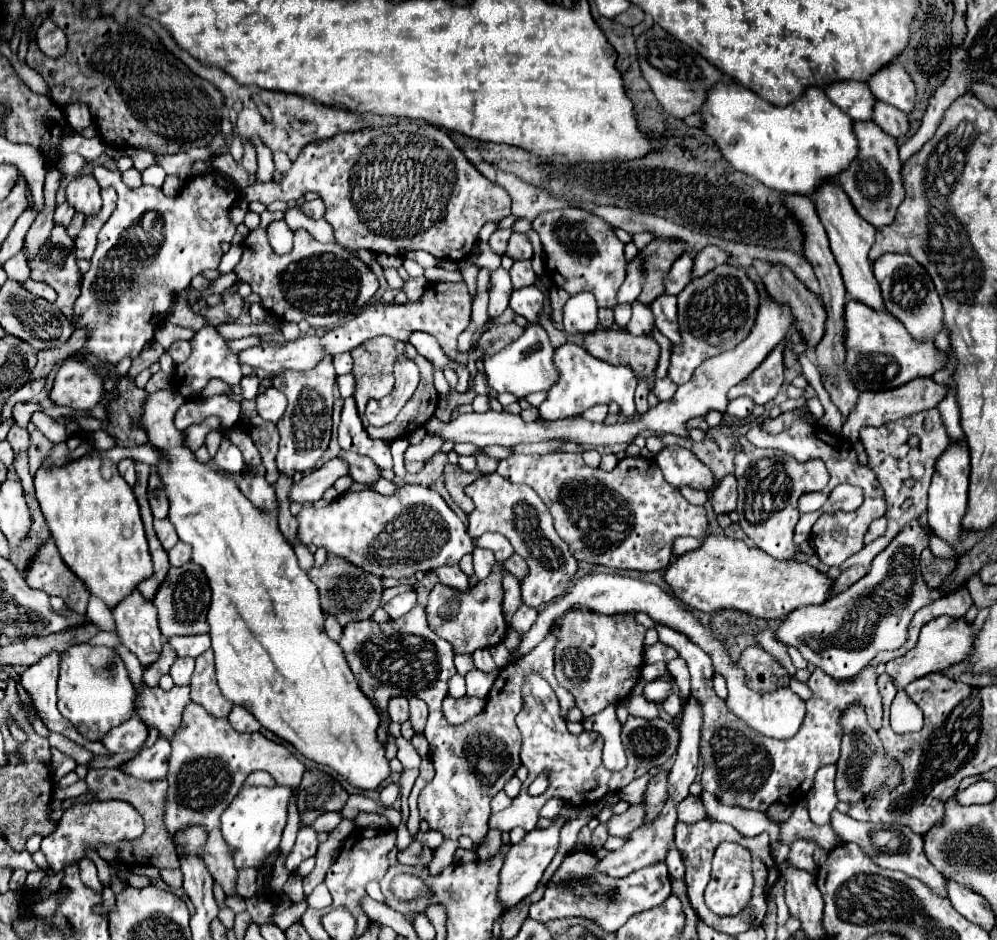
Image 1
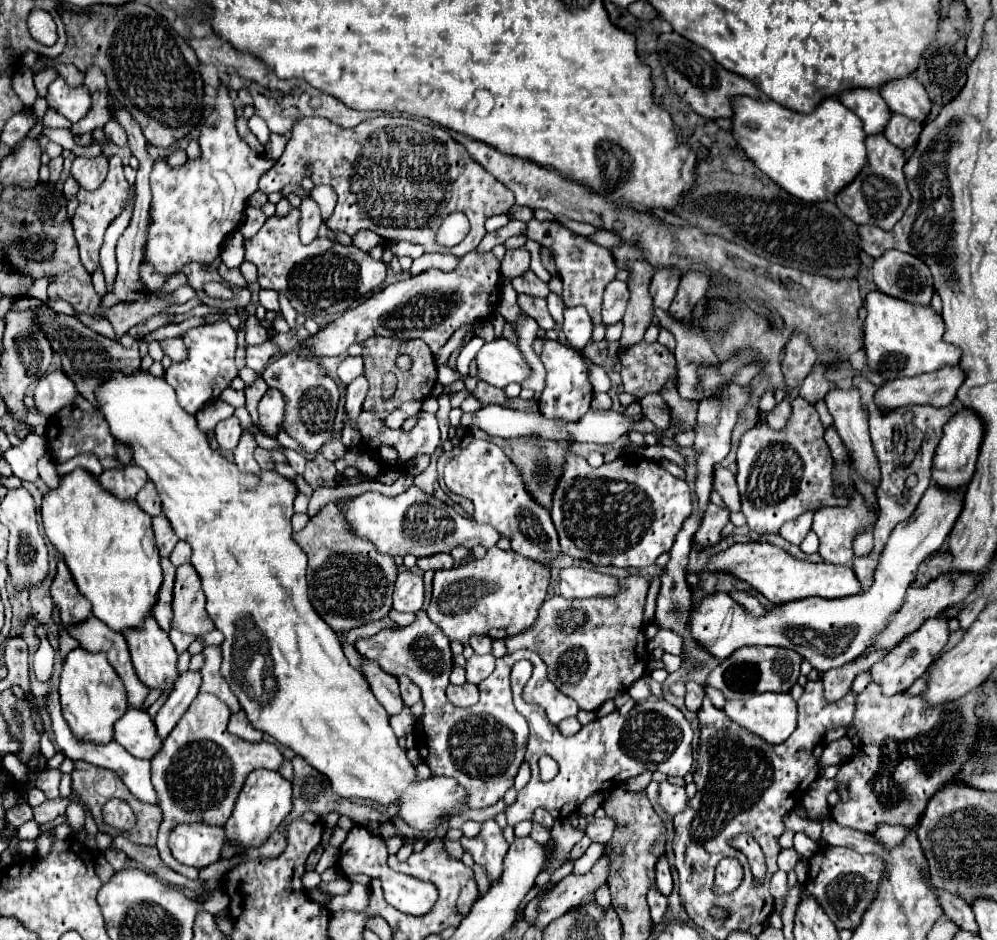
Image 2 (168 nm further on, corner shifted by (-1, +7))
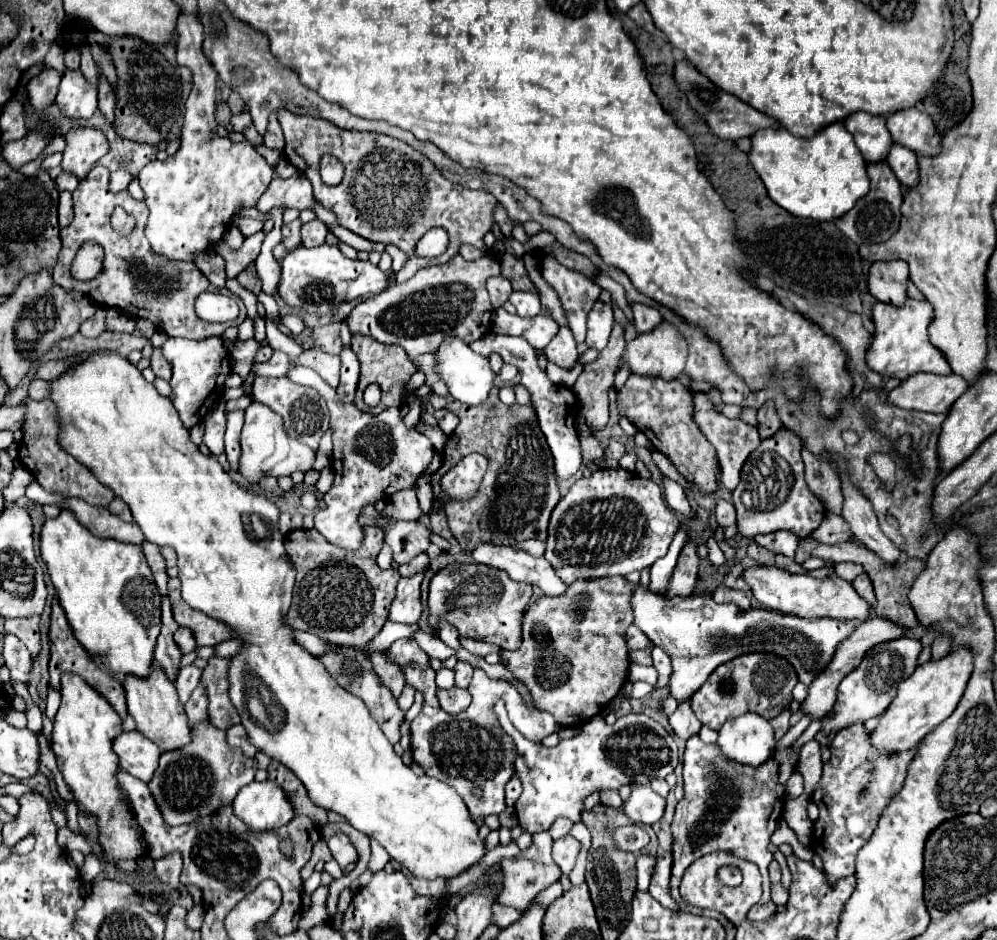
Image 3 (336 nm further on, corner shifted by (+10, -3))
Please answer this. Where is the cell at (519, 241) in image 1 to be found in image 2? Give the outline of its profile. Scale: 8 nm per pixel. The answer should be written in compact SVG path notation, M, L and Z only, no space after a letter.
M515 248L515 250L507 250L505 254L505 260L501 262L501 274L507 276L507 278L515 278L523 272L527 272L529 268L529 252L527 248Z

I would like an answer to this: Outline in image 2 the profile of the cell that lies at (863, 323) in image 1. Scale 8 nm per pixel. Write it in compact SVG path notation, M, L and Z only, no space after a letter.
M879 290L869 292L863 300L867 318L863 328L863 346L867 354L867 368L877 372L883 380L895 380L905 376L917 376L923 372L935 372L943 366L955 366L959 362L959 348L943 340L945 324L931 306L915 308L905 300L887 296Z

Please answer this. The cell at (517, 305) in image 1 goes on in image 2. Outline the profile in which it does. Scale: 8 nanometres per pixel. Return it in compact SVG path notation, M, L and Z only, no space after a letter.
M519 294L517 296L517 302L519 302L519 308L537 320L537 324L543 328L543 330L551 330L555 326L555 320L551 318L549 310L547 310L547 302L543 298L535 298L535 296L527 296L527 294Z

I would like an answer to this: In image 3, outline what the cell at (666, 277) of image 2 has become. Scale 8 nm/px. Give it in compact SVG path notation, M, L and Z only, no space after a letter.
M632 306L634 312L634 330L636 334L644 334L644 332L652 332L660 322L660 312L650 308L650 306Z

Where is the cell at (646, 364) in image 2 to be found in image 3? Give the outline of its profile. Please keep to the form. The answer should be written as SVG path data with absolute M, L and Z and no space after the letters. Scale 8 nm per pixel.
M630 376L624 388L618 392L618 410L620 416L626 416L646 438L652 446L662 452L674 468L698 488L702 496L710 496L718 488L718 474L720 464L716 458L716 450L702 434L700 426L692 416L692 394L678 382L660 382L660 378L640 378Z

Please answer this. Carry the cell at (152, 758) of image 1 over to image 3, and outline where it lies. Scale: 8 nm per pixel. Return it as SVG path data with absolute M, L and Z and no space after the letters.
M188 664L188 666L182 666L180 668L180 674L176 678L176 690L180 694L180 702L186 704L188 696L192 694L192 690L198 686L200 682L200 676L202 676L202 668L194 666L194 664Z

